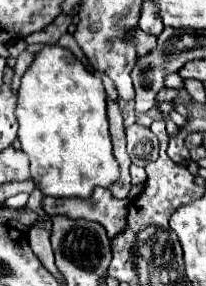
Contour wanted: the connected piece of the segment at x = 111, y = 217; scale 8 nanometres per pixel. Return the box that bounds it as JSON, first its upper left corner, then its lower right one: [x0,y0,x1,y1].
[43,188,127,238]

